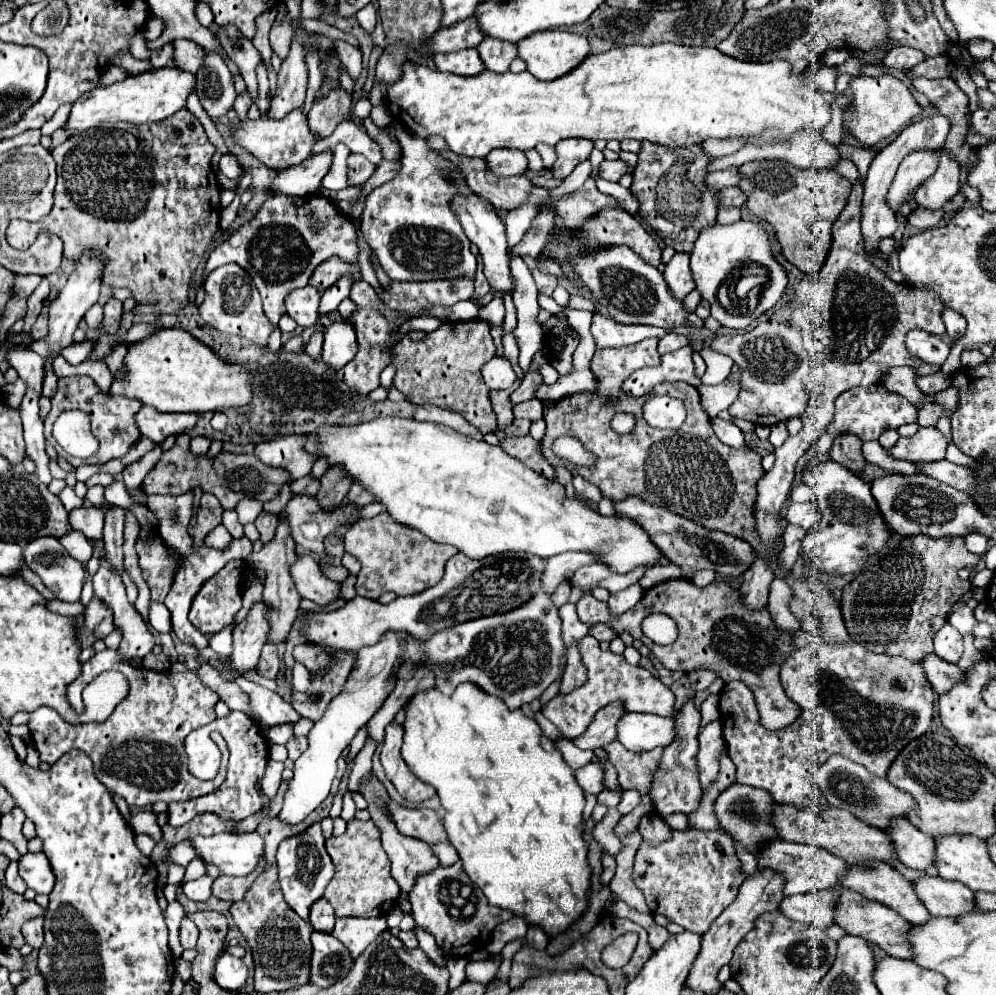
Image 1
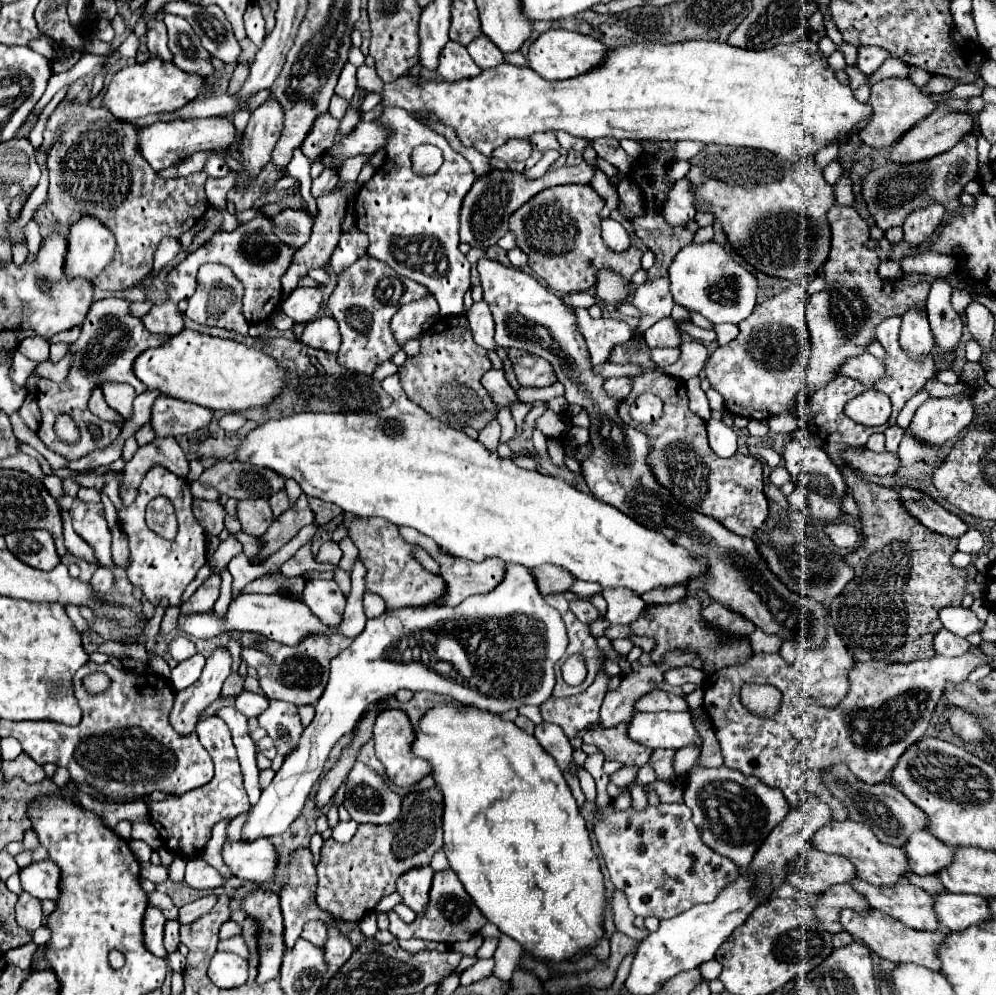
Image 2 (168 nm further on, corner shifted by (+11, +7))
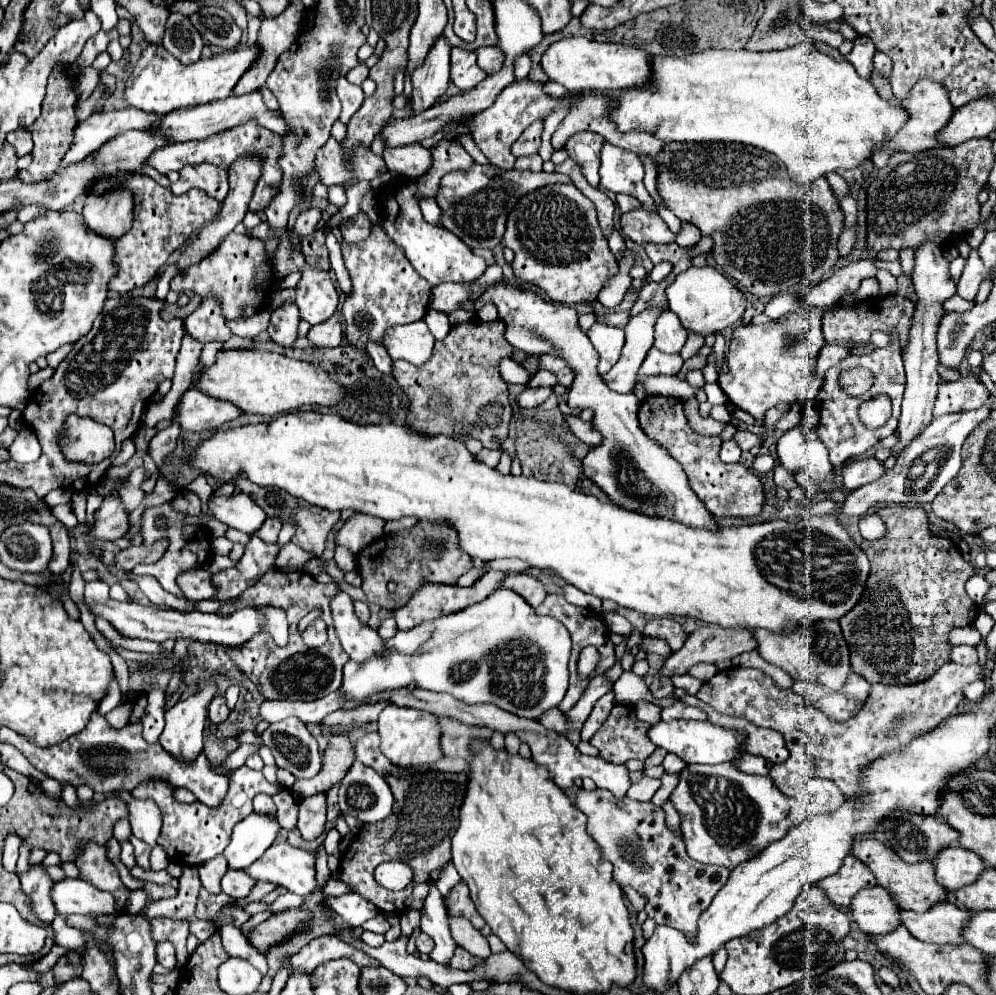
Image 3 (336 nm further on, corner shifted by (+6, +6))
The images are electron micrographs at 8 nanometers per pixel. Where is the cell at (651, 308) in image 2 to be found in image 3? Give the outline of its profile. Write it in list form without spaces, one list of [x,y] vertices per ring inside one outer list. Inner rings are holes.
[[[648,308],[642,314],[638,314],[636,318],[632,318],[628,322],[628,326],[624,328],[626,342],[622,348],[622,356],[614,364],[614,368],[610,368],[602,376],[602,380],[610,386],[610,390],[632,392],[634,382],[636,382],[636,372],[638,372],[640,364],[644,362],[648,350],[652,348],[654,324],[660,314],[662,314],[662,310]]]

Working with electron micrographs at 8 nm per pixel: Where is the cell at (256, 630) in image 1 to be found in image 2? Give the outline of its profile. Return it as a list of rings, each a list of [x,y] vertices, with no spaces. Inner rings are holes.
[[[217,647],[207,659],[201,677],[193,685],[177,693],[177,701],[169,715],[169,721],[177,733],[187,735],[195,729],[199,713],[219,697],[221,687],[231,673],[231,665],[233,665],[231,651],[227,647]]]

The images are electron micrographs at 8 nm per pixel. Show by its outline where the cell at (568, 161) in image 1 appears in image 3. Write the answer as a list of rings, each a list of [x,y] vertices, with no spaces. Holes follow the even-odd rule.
[[[580,132],[566,142],[566,150],[570,158],[582,168],[584,178],[594,188],[600,184],[600,176],[598,176],[600,160],[598,158],[600,158],[602,146],[604,146],[604,138],[594,132]]]

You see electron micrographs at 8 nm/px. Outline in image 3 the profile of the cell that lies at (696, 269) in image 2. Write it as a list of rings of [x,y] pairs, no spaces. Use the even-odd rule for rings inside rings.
[[[710,266],[688,268],[674,280],[674,284],[666,288],[666,298],[668,310],[672,310],[680,318],[684,330],[702,334],[704,338],[724,330],[726,326],[736,324],[746,308],[744,294],[734,284],[730,284],[730,280],[726,280],[716,268]]]

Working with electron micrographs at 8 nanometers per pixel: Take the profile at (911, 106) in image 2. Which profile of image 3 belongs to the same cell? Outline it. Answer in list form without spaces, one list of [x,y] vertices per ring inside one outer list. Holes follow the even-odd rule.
[[[920,80],[912,88],[912,94],[904,102],[900,102],[900,106],[908,110],[910,118],[902,126],[902,130],[890,142],[886,142],[886,146],[882,146],[882,152],[888,152],[888,154],[894,154],[894,152],[920,152],[920,150],[940,146],[938,134],[946,126],[946,122],[950,120],[950,114],[954,114],[954,106],[952,106],[952,102],[946,94],[946,88],[938,82],[934,82],[934,80]]]

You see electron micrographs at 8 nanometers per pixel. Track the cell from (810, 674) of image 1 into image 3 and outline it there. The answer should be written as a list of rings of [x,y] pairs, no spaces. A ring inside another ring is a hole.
[[[948,662],[944,664],[930,680],[908,684],[908,686],[888,686],[888,684],[872,684],[872,692],[862,706],[862,710],[846,720],[834,722],[826,718],[822,712],[808,716],[806,700],[790,690],[780,690],[764,672],[754,668],[728,668],[716,672],[708,682],[698,690],[698,698],[722,714],[746,718],[756,726],[772,728],[780,732],[786,740],[786,748],[790,758],[782,764],[774,764],[770,770],[770,778],[776,788],[786,796],[796,796],[798,788],[802,788],[806,778],[826,778],[832,780],[846,798],[850,798],[858,790],[858,778],[862,766],[866,762],[876,760],[890,750],[904,748],[916,734],[930,730],[944,722],[948,716],[956,714],[960,702],[964,700],[962,688],[970,682],[980,680],[980,664],[962,666]]]

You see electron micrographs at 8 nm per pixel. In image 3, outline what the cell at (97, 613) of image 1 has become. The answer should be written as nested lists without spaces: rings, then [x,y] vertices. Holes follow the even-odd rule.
[[[158,540],[150,546],[146,546],[146,544],[130,546],[116,556],[116,566],[118,566],[118,570],[126,570],[126,568],[134,568],[136,564],[142,564],[142,562],[152,564],[158,558],[162,558],[162,552],[166,552],[166,540]]]

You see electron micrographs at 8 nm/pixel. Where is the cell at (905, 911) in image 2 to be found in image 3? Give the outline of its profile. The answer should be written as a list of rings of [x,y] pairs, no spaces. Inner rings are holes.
[[[950,902],[936,904],[922,914],[902,910],[902,924],[910,934],[930,944],[964,944],[962,926],[966,926],[966,918],[970,918],[970,910]]]

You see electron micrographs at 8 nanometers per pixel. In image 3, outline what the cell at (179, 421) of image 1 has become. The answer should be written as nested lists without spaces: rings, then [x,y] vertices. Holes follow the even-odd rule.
[[[190,388],[182,394],[180,412],[176,420],[180,422],[182,430],[190,432],[206,432],[224,426],[226,422],[236,420],[242,416],[242,410],[232,402],[224,402],[220,398],[210,398],[196,388]]]

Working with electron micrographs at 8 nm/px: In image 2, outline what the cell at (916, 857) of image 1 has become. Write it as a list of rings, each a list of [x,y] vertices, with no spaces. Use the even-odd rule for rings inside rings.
[[[917,831],[903,845],[909,869],[917,875],[939,873],[953,859],[953,849],[933,837],[929,831]]]

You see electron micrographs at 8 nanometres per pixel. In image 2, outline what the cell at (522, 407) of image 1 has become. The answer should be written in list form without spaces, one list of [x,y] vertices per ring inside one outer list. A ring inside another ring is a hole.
[[[556,382],[550,386],[535,388],[535,387],[520,387],[517,391],[519,402],[532,404],[535,401],[546,401],[564,396],[565,388],[560,382]]]

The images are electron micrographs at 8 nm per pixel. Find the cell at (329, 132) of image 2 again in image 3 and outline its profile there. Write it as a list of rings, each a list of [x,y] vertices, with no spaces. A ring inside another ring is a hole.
[[[334,138],[318,150],[316,168],[326,186],[346,186],[348,182],[372,180],[386,172],[384,158],[374,154],[369,147],[357,147],[353,154],[346,154]]]

